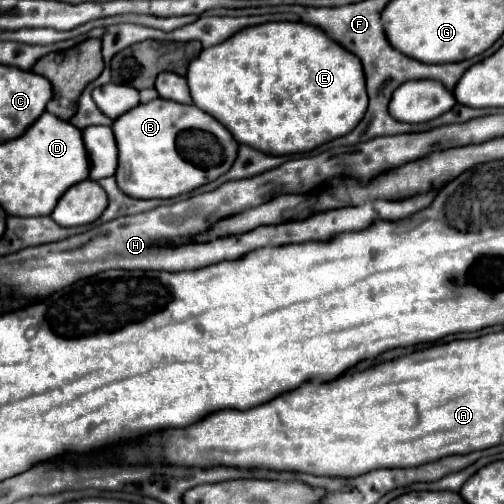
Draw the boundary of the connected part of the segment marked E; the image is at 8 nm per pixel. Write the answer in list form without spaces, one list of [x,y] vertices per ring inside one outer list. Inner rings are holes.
[[[268,22],[242,28],[222,44],[202,50],[188,66],[186,80],[198,108],[216,116],[240,144],[274,156],[310,152],[320,144],[346,136],[362,120],[368,106],[360,58],[344,50],[322,28],[304,22]]]

